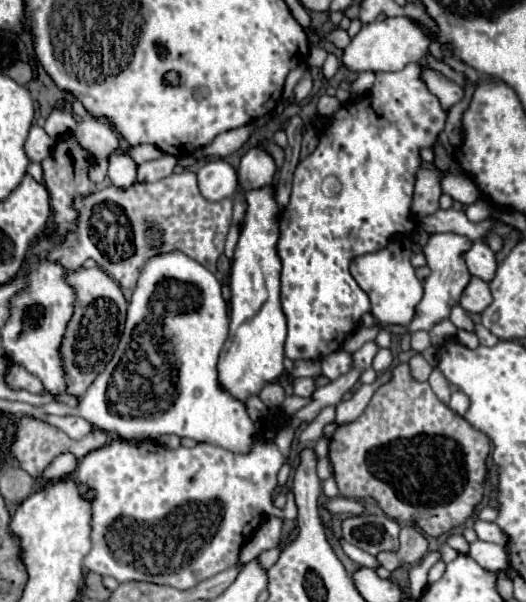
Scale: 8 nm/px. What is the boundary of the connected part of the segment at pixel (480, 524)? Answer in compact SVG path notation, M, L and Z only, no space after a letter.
M476 521L474 529L478 533L478 539L498 543L498 545L506 545L506 535L502 533L502 529L496 523L492 523L492 521Z

